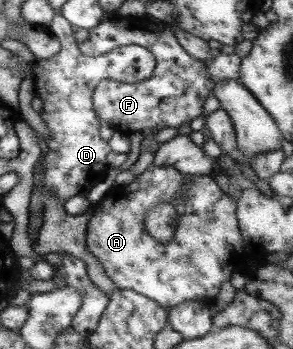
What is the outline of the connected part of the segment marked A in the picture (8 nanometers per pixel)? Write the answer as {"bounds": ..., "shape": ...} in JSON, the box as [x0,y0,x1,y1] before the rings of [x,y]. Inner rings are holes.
{"bounds":[85,165,245,310],"shape":[[[150,165],[130,185],[114,185],[107,196],[95,203],[88,226],[85,226],[86,250],[99,261],[114,286],[146,296],[165,310],[183,301],[212,301],[222,282],[229,280],[231,274],[239,270],[237,260],[245,255],[235,218],[235,201],[229,193],[222,192],[211,176],[193,175],[187,193],[183,197],[175,197],[183,184],[184,175],[175,168]],[[159,202],[175,207],[174,236],[165,243],[142,234],[145,213]]]}

